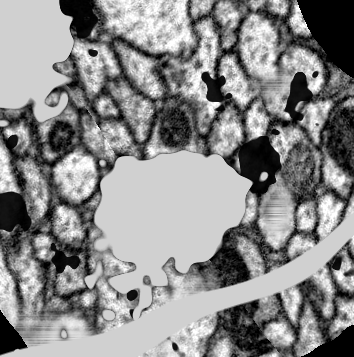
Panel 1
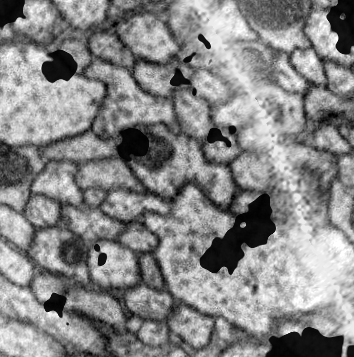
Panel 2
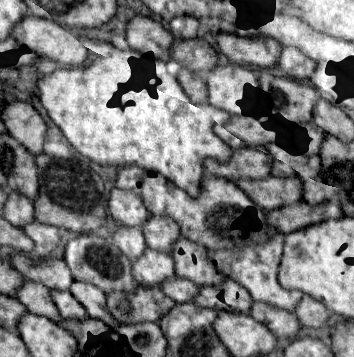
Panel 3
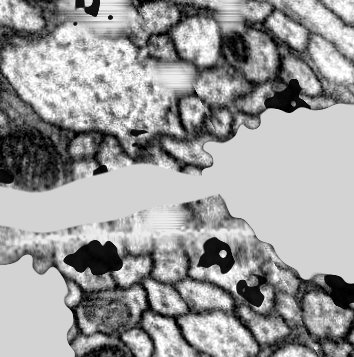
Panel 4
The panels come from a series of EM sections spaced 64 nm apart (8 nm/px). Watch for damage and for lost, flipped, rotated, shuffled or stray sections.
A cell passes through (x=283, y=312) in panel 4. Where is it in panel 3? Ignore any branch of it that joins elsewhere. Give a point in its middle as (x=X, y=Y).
(x=311, y=313)

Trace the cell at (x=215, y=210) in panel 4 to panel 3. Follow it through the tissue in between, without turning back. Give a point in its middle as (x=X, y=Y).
(x=270, y=192)

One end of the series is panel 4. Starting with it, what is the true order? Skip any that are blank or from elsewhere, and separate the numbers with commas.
4, 1, 2, 3

